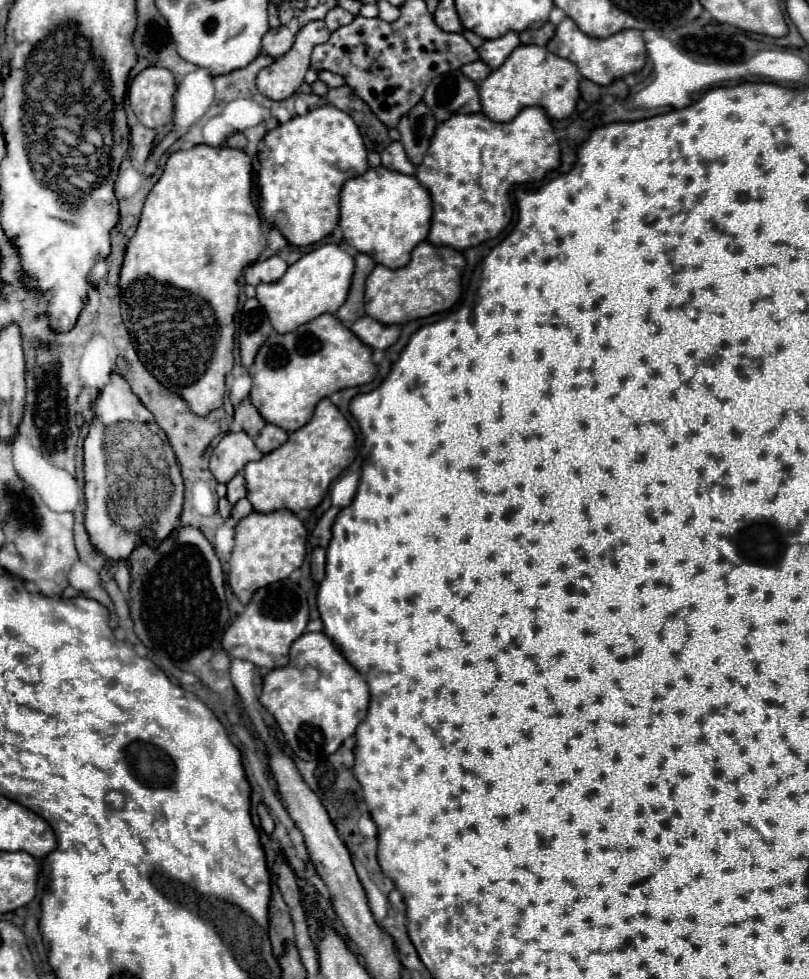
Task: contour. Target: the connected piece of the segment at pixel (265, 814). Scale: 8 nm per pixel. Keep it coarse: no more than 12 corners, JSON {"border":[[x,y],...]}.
{"border":[[259,805],[261,827],[265,833],[275,831],[275,821],[271,819],[267,807]]}

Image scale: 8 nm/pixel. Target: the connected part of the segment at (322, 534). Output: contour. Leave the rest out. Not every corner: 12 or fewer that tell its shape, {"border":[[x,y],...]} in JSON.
{"border":[[337,507],[323,513],[315,529],[309,543],[313,547],[327,547],[331,539],[331,525]]}

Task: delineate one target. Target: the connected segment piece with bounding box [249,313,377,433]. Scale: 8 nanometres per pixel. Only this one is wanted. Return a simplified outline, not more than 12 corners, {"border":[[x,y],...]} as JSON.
{"border":[[335,315],[271,333],[251,403],[301,429],[333,393],[377,367]]}

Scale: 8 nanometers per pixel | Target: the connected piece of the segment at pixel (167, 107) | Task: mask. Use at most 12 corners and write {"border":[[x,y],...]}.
{"border":[[143,69],[129,103],[149,129],[171,123],[175,79]]}

